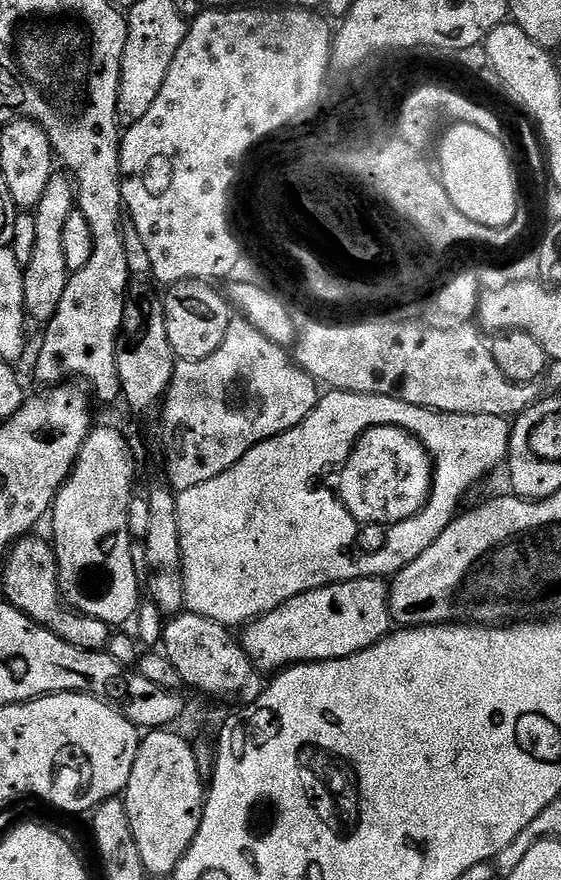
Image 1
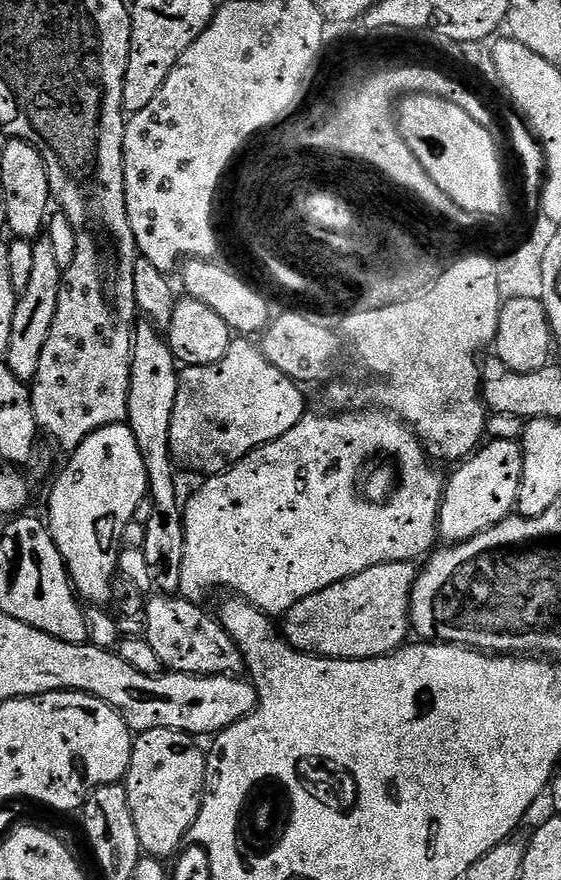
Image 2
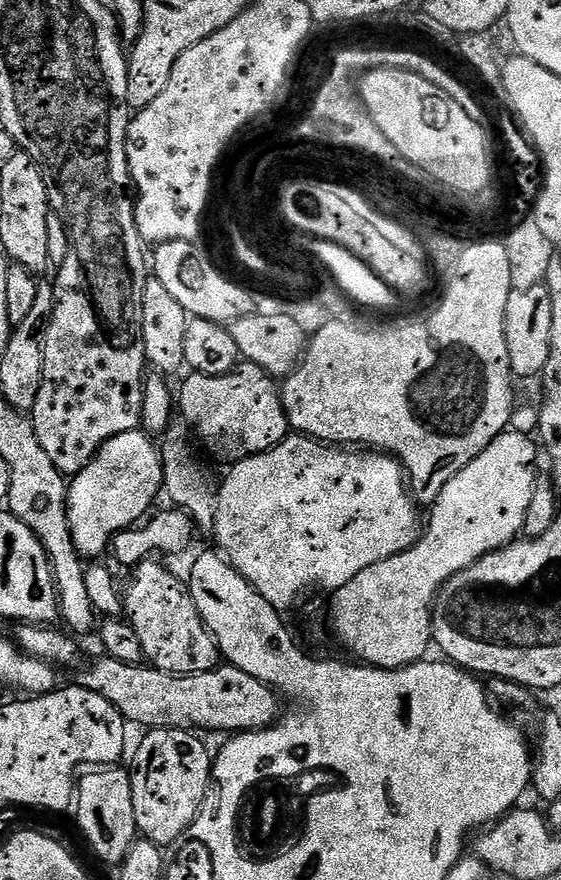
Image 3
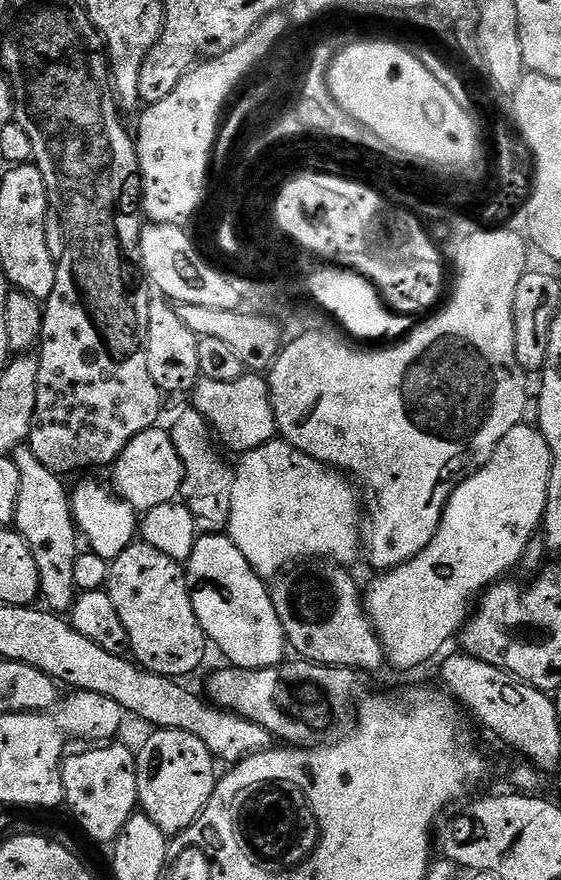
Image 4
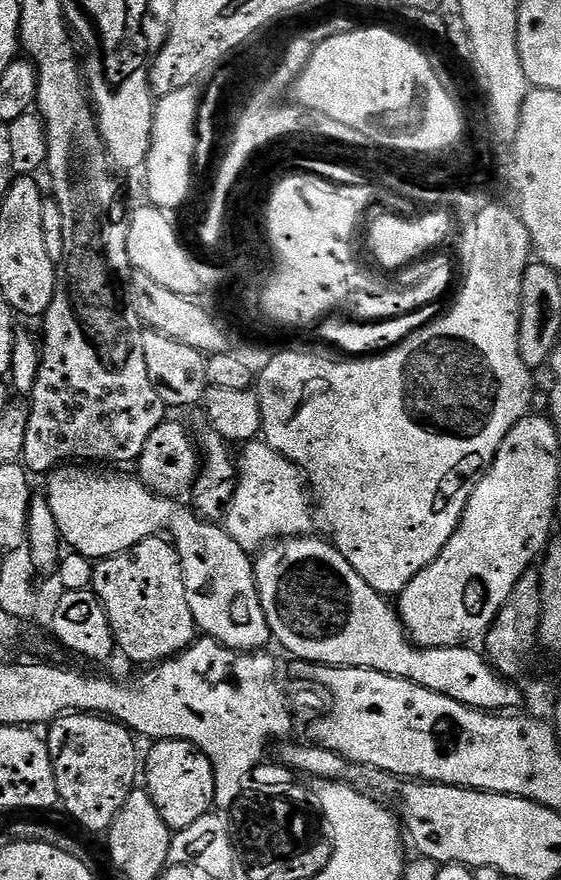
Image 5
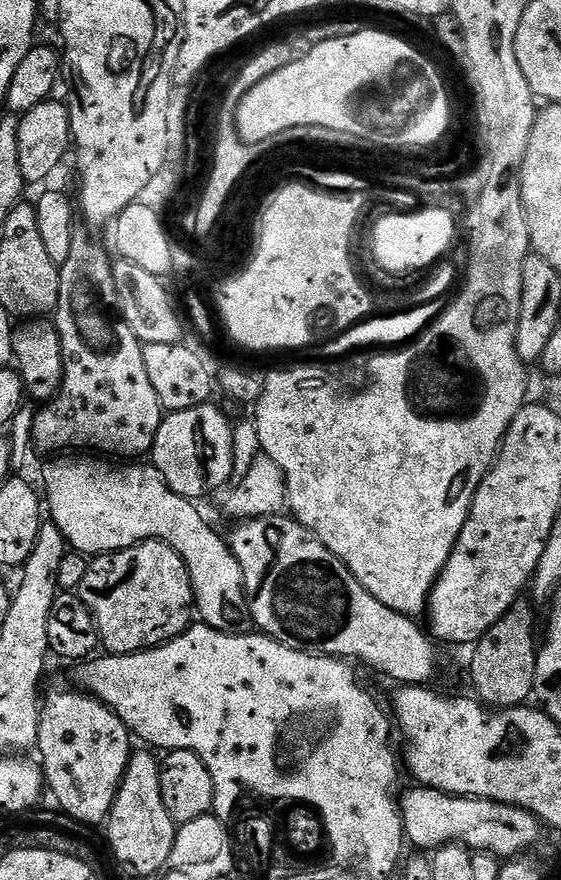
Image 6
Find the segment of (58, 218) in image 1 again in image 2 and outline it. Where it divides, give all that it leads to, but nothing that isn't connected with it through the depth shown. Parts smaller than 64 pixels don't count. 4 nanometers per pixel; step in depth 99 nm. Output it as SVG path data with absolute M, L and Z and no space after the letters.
M47 234L41 235L32 245L34 263L30 282L24 291L18 294L14 322L10 322L10 346L6 353L8 368L20 380L35 381L38 374L38 361L42 358L42 349L46 347L46 338L50 338L50 326L54 326L54 314L58 314L58 294L62 269L54 254L54 246Z

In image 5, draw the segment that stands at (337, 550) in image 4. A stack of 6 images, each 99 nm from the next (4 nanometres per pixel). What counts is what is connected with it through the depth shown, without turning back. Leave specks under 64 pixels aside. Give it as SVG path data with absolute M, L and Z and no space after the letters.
M263 439L245 443L238 454L238 475L233 500L223 527L249 554L256 554L265 546L289 536L307 536L313 531L314 504L310 499L303 472L282 454L274 451Z

